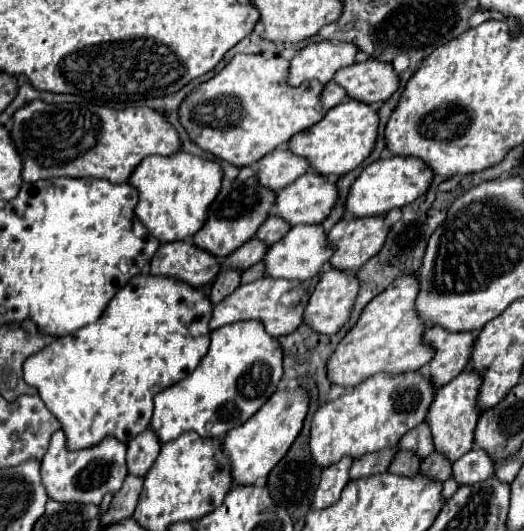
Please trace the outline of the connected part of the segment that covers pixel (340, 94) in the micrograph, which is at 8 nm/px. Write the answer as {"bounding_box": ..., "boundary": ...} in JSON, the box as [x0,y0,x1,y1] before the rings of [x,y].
{"bounding_box":[321,82,349,110],"boundary":[[[329,82],[329,84],[325,84],[323,96],[321,96],[321,100],[323,100],[323,108],[325,108],[325,110],[331,110],[331,108],[335,108],[337,104],[345,102],[347,98],[349,98],[349,96],[347,96],[345,88],[341,88],[339,84],[335,84],[335,82]]]}

